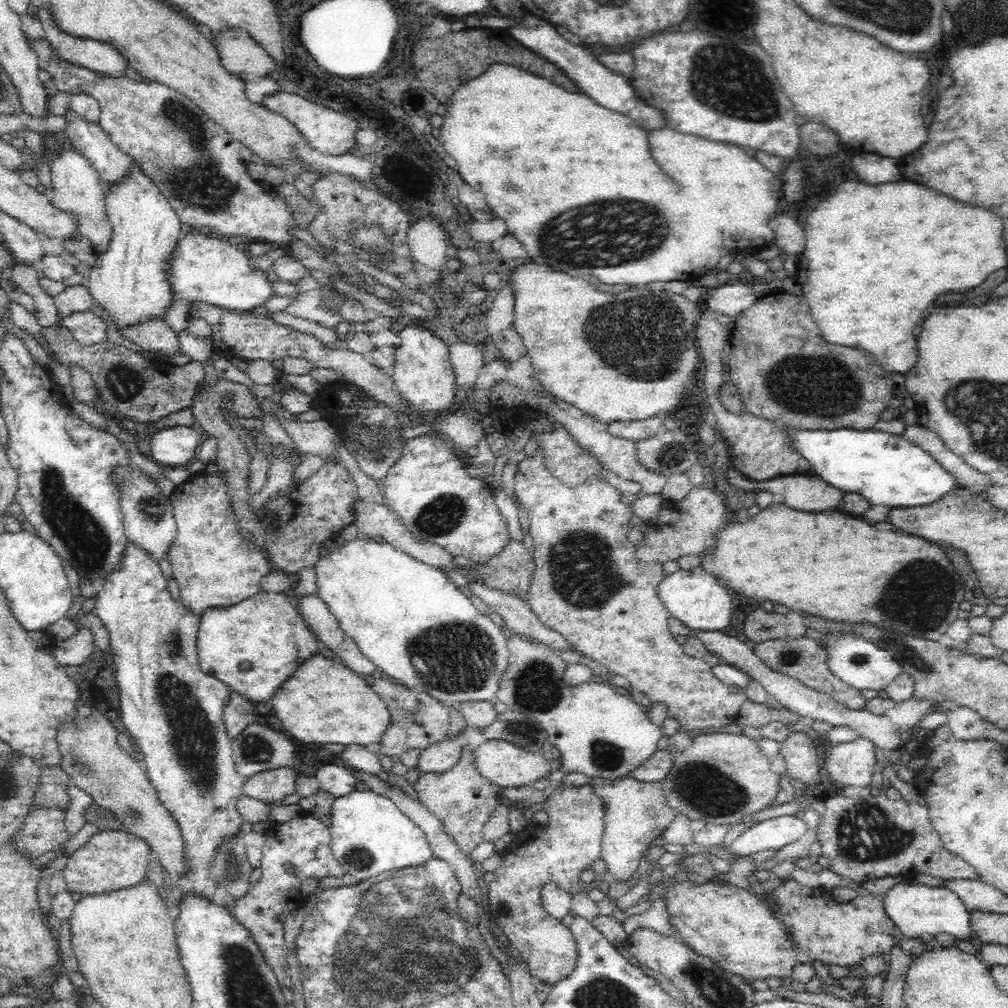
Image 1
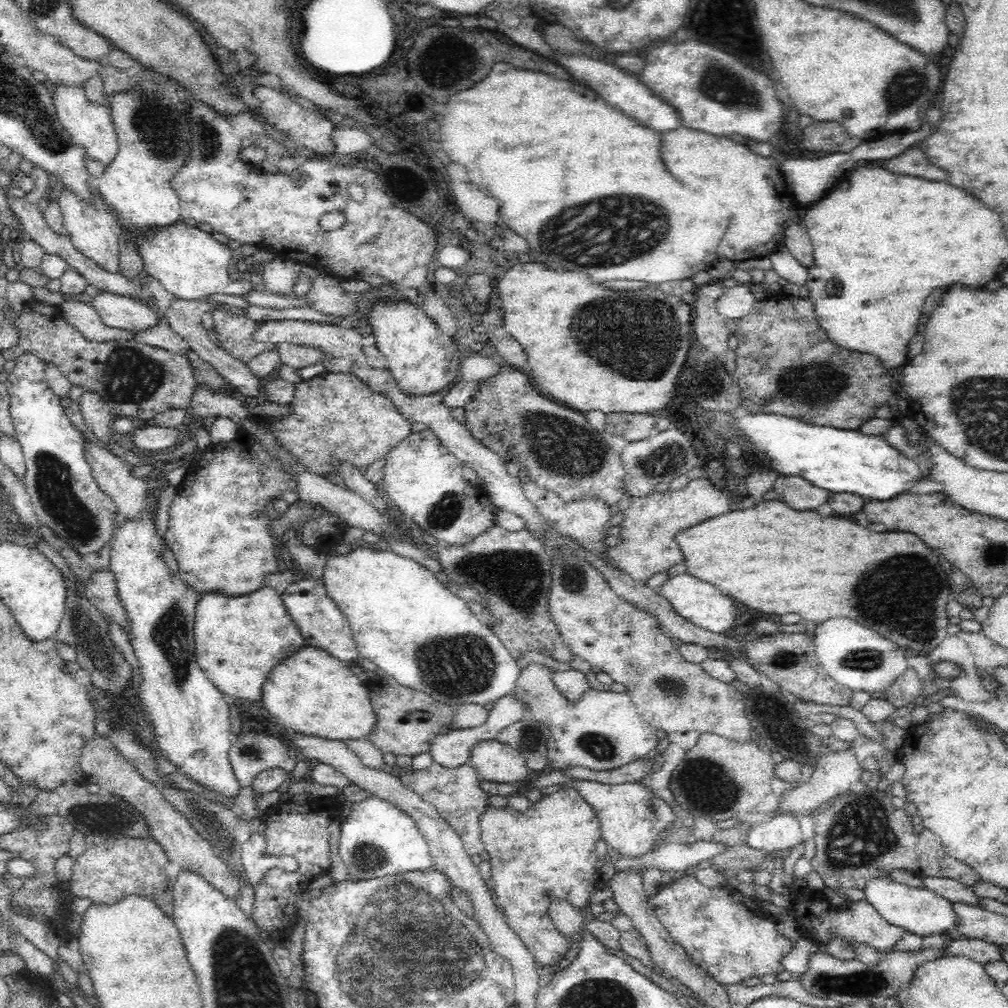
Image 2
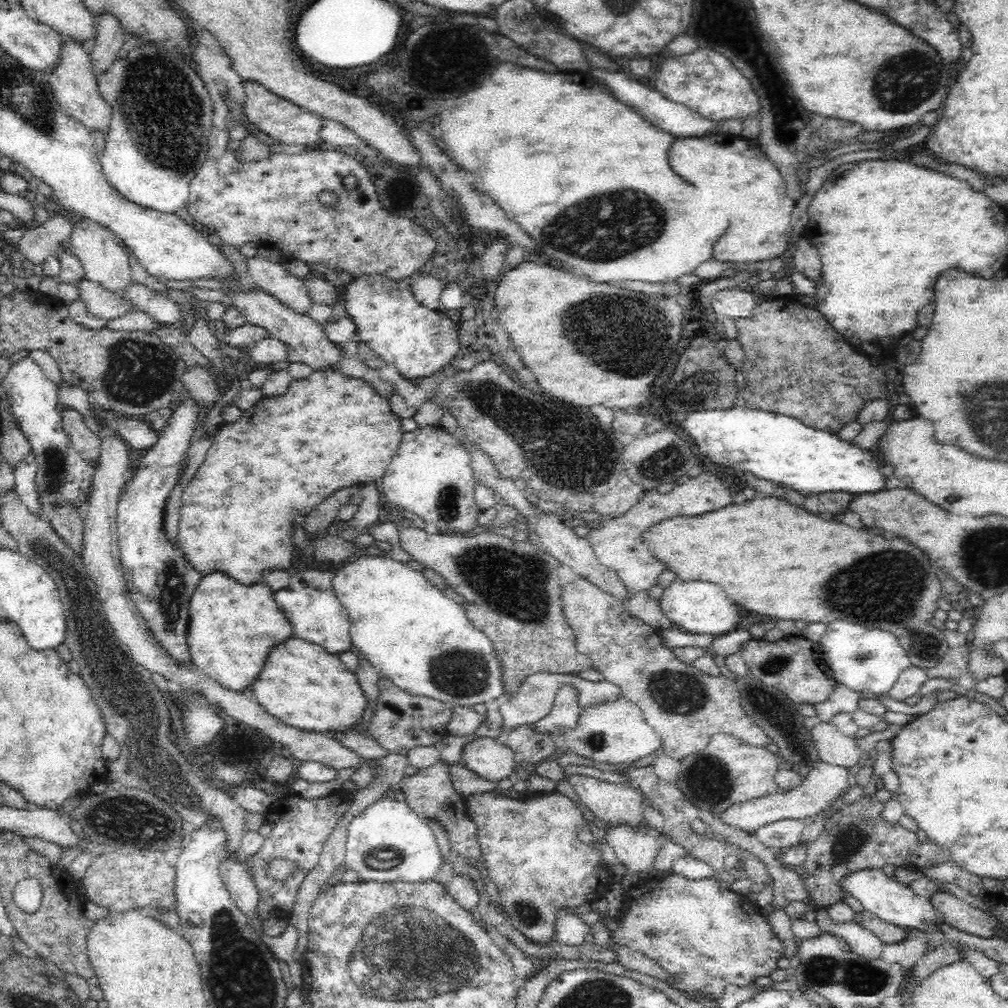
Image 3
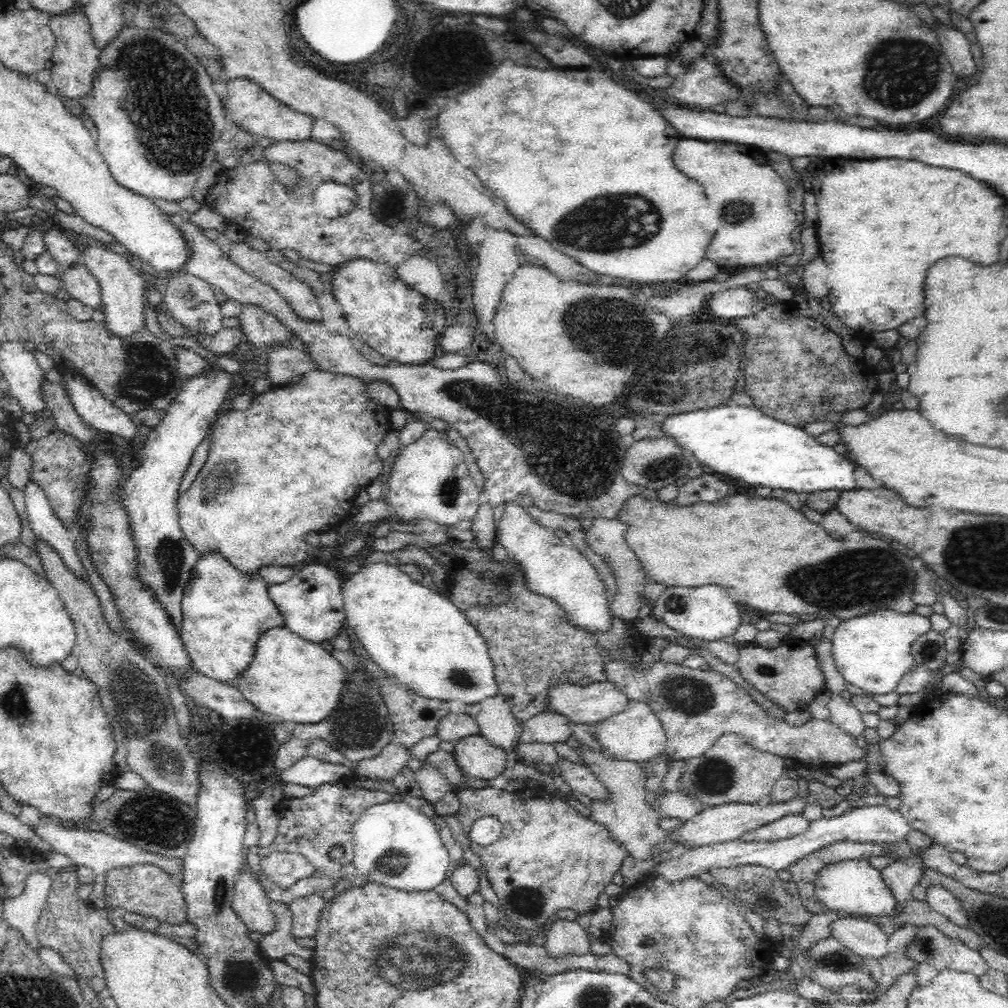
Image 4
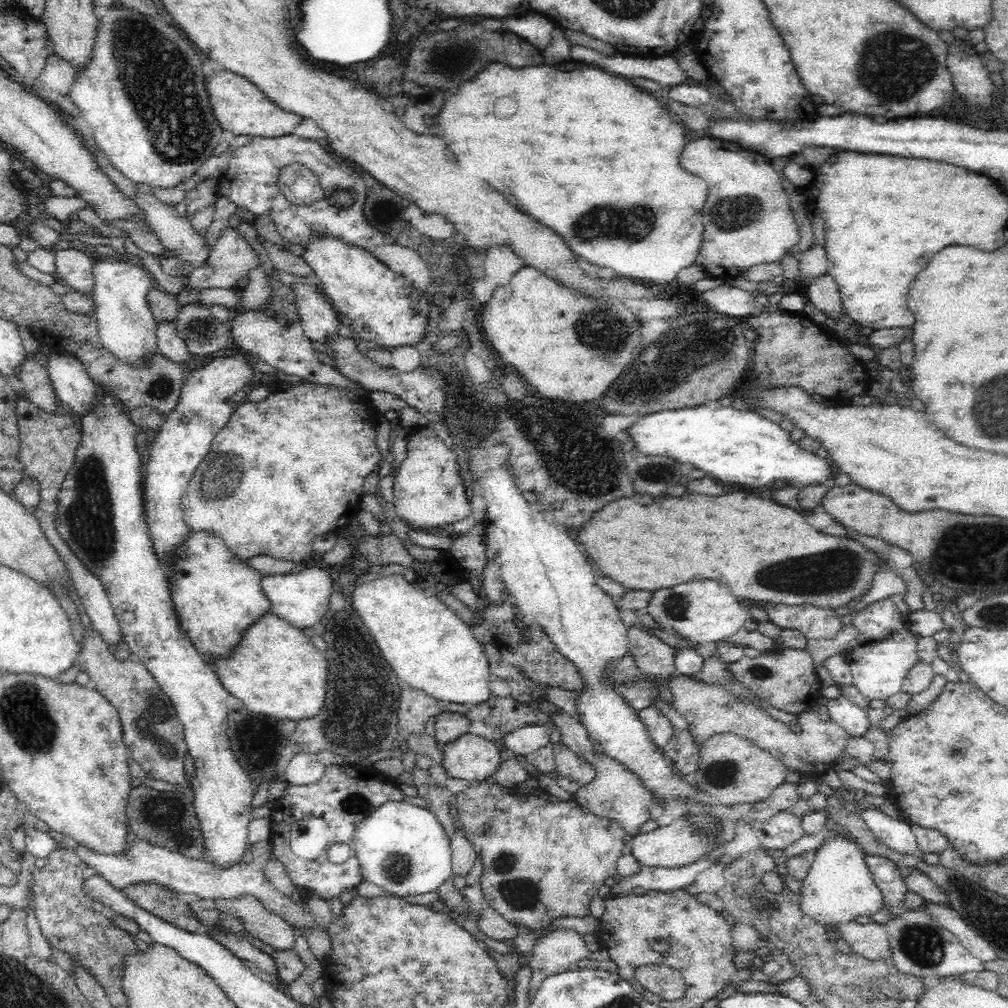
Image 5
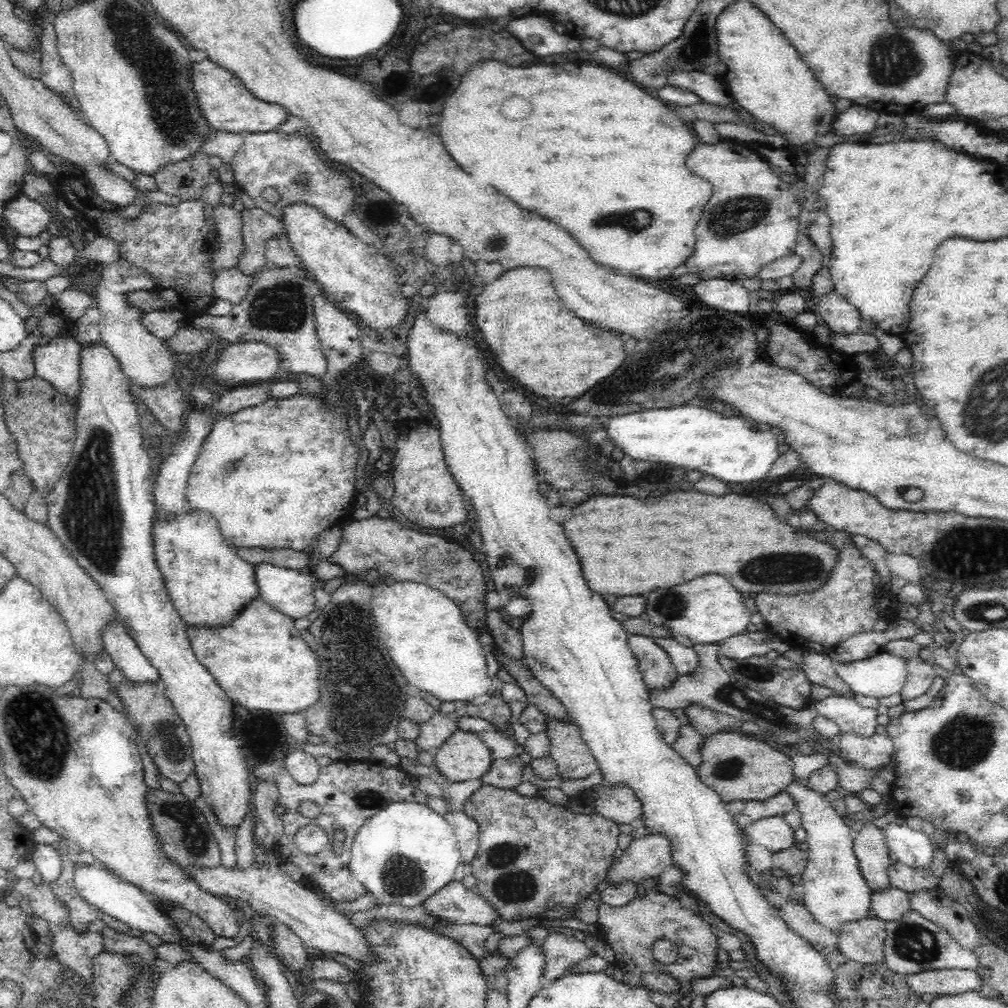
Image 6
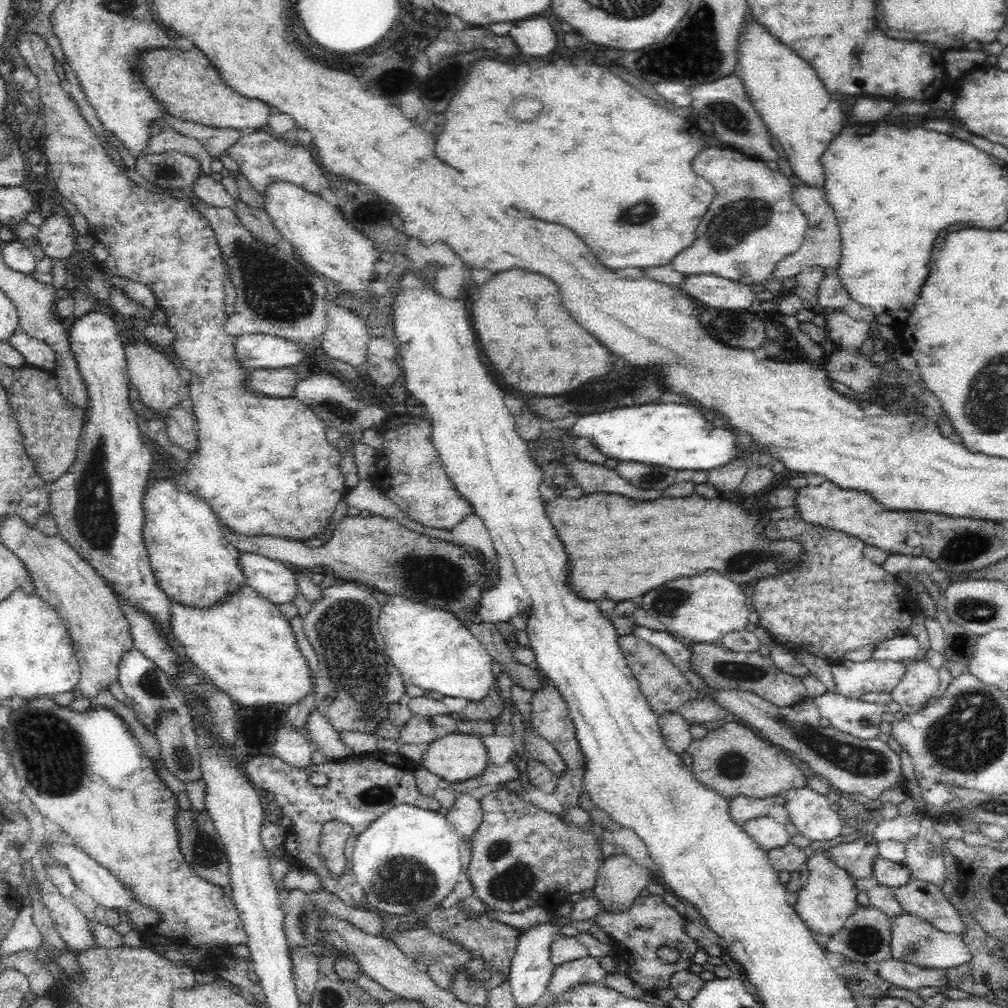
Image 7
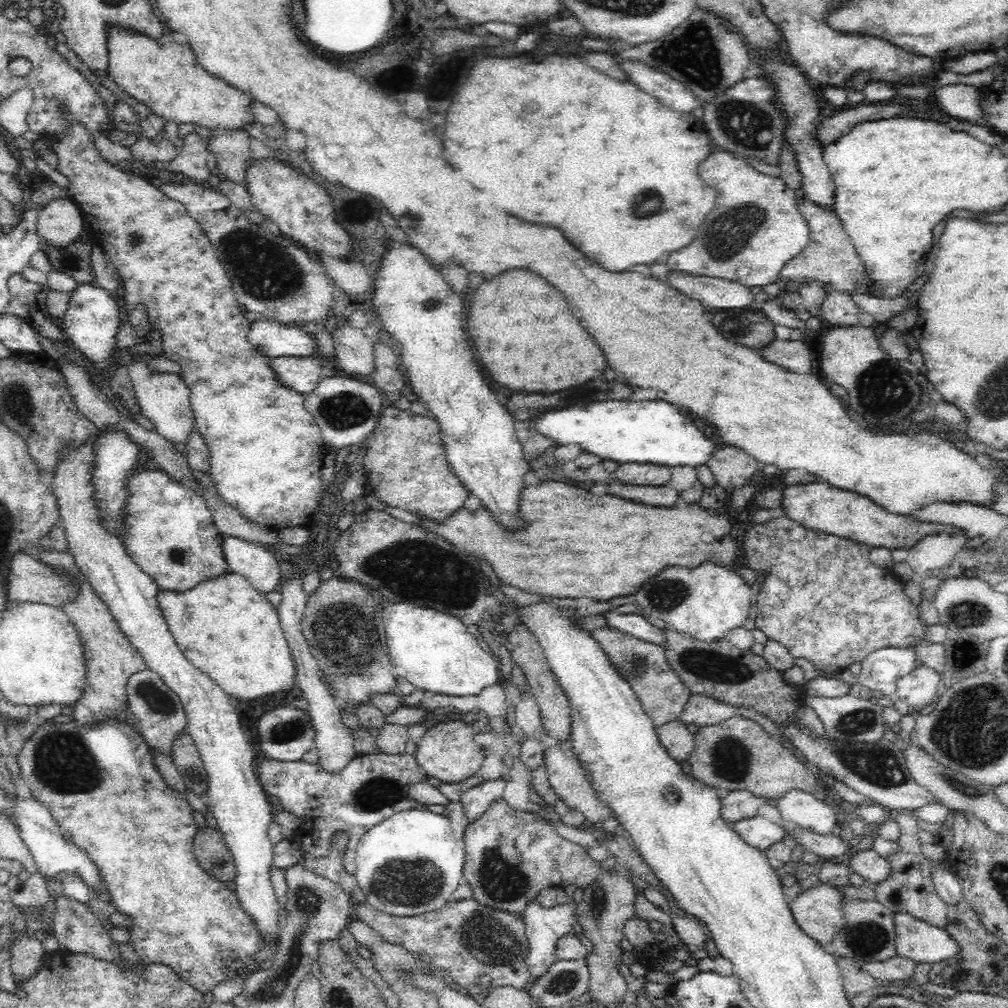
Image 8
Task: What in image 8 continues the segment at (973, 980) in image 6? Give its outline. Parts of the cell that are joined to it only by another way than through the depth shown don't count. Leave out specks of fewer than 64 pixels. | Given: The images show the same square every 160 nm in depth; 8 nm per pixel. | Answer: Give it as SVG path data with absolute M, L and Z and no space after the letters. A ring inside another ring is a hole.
M900 955L893 956L882 962L864 960L860 963L860 969L878 980L879 983L889 984L911 978L916 963L910 958L902 958Z

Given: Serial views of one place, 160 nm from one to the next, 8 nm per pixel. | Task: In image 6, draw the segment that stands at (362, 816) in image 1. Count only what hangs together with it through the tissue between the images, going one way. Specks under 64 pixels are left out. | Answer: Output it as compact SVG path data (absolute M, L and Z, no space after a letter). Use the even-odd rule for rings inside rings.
M393 802L372 815L356 833L351 848L351 875L382 905L414 908L422 905L438 890L455 881L456 868L462 860L453 828L444 816L428 805L415 802Z

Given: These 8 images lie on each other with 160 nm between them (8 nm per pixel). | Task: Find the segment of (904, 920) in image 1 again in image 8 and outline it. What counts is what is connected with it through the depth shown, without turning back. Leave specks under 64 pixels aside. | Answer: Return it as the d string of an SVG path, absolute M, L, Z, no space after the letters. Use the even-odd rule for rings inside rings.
M789 790L774 802L784 821L793 822L816 834L831 834L836 829L836 810L828 801L816 799L803 790ZM820 883L802 892L789 904L795 924L809 938L830 947L835 937L846 928L842 904L836 887Z

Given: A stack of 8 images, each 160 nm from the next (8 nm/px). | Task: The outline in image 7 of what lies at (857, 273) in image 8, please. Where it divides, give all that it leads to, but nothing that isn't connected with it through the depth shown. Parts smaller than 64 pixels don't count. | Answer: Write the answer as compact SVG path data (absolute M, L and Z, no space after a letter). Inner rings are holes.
M796 188L794 189L796 203L798 208L806 215L808 228L804 235L804 242L801 247L786 258L783 258L776 264L773 277L779 280L792 278L800 274L803 270L812 267L820 267L822 270L826 268L836 269L841 259L842 239L840 236L839 224L835 217L833 208L825 199L823 189Z

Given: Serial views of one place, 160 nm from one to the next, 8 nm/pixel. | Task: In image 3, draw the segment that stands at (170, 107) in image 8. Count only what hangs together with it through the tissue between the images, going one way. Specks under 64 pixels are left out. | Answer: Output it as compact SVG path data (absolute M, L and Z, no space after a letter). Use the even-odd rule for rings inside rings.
M246 81L243 83L243 88L245 99L241 105L242 114L250 127L258 127L267 138L272 138L282 144L302 144L307 147L320 142L318 136L318 130L322 128L320 116L296 106L288 99L276 96L260 83Z

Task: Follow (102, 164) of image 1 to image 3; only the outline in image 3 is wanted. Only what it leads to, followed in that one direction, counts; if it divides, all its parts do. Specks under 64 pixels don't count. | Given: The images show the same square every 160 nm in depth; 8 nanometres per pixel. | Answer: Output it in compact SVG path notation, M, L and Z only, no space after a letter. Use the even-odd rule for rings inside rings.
M65 38L58 61L54 64L54 68L46 73L46 76L56 100L69 118L80 121L90 132L92 130L108 132L111 108L97 90L97 80L93 73L89 44Z

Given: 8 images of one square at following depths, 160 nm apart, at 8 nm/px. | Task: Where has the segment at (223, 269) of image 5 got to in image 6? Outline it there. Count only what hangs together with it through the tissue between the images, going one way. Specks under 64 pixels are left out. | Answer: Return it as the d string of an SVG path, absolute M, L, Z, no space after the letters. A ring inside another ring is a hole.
M222 201L209 208L208 214L218 226L218 234L221 242L219 252L211 254L211 270L217 272L220 268L232 268L237 266L238 254L243 244L243 223L241 212L230 204Z

